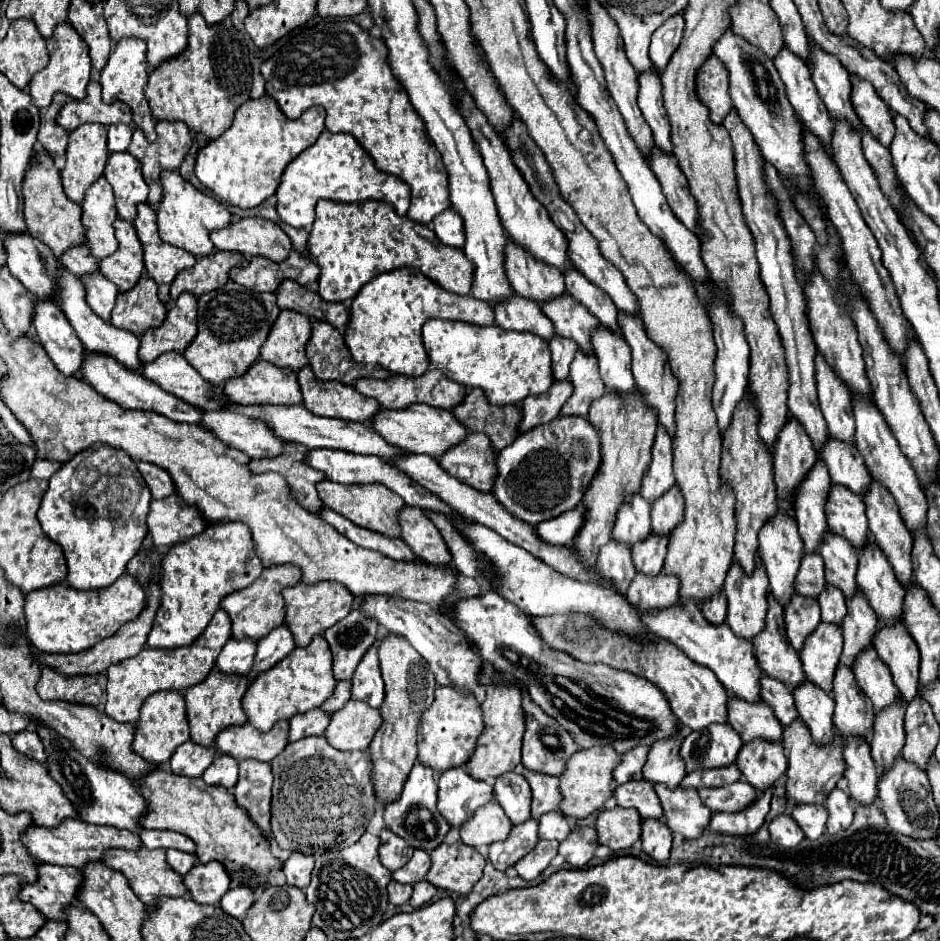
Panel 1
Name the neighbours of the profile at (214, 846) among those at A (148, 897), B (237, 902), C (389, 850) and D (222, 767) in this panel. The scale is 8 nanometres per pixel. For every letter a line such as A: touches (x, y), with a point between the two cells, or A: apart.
A: touches (153, 848)
B: touches (246, 887)
C: apart
D: touches (215, 784)

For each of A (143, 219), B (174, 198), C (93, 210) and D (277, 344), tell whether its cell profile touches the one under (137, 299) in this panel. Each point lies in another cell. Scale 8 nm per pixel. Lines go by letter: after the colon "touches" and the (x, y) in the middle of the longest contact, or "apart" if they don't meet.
A: touches (156, 287)
B: apart
C: apart
D: apart

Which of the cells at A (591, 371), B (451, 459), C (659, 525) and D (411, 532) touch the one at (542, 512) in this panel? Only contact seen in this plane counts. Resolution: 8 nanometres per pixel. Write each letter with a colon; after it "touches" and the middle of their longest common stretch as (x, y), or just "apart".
A: touches (570, 415)
B: touches (494, 473)
C: apart
D: apart

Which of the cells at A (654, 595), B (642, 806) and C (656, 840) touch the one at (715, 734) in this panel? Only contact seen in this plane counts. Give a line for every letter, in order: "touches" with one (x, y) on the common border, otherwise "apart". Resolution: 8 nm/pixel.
A: apart
B: apart
C: apart

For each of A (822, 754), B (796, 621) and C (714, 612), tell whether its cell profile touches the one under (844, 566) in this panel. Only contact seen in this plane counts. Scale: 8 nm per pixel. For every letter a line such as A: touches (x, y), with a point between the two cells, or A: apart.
A: apart
B: apart
C: apart

